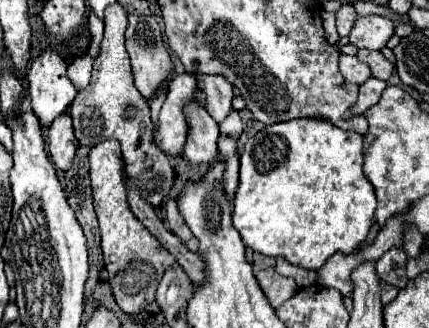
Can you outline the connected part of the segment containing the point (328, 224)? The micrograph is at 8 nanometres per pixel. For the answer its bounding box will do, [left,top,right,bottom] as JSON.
[232,120,374,270]

